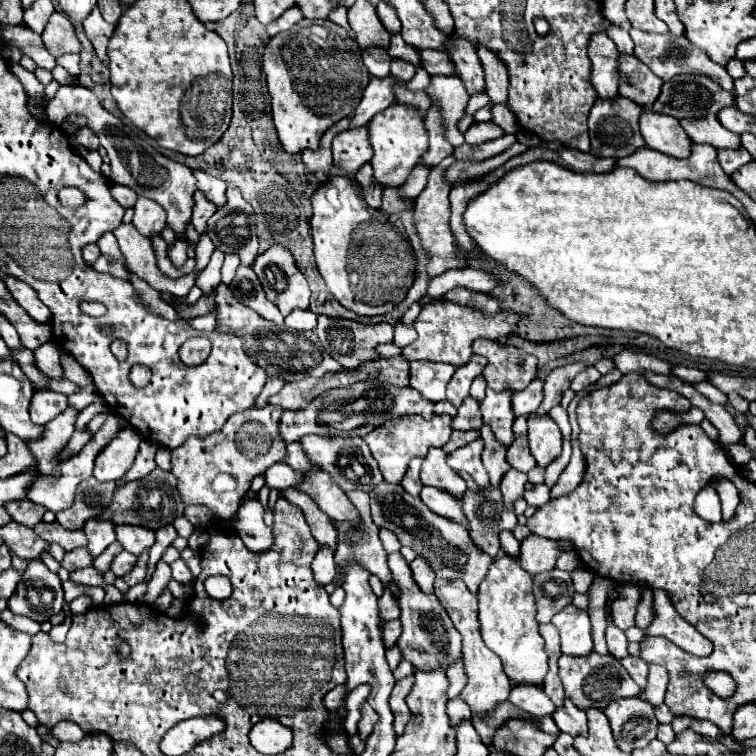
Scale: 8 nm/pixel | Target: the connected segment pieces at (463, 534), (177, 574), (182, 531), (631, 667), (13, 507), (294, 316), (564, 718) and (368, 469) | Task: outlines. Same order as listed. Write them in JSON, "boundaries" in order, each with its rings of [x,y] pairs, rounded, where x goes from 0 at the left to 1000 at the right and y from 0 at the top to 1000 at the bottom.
{"boundaries":[[[[504,638],[491,651],[491,683],[499,696],[509,696],[517,704],[522,704],[522,709],[533,722],[541,722],[554,735],[560,735],[567,743],[567,749],[575,754],[578,765],[591,765],[591,767],[610,765],[618,772],[618,778],[626,786],[631,786],[631,778],[642,765],[644,751],[652,741],[642,730],[626,722],[618,701],[610,693],[578,683],[554,659],[538,656],[530,640],[512,640],[512,638]]],[[[242,738],[231,741],[231,743],[226,746],[226,754],[229,754],[229,765],[231,765],[234,770],[239,770],[239,772],[253,772],[253,770],[255,770],[255,759],[253,759],[253,754],[250,754],[250,749],[245,746]]],[[[243,681],[231,685],[228,693],[234,701],[235,708],[245,712],[249,712],[259,700],[259,696],[253,693]]],[[[824,870],[821,873],[824,884],[832,889],[832,894],[845,905],[848,913],[853,913],[856,907],[856,889],[858,889],[858,878],[848,870]]],[[[28,661],[28,664],[17,664],[17,667],[9,667],[7,669],[9,677],[17,683],[20,690],[36,696],[36,698],[44,698],[46,693],[54,690],[57,685],[57,677],[60,672],[57,669],[49,669],[44,667],[41,661]]],[[[388,410],[380,421],[377,421],[377,431],[385,437],[414,437],[419,429],[419,415],[411,410]]],[[[745,926],[745,934],[734,937],[731,952],[742,968],[750,968],[755,974],[776,974],[776,947],[771,939],[766,939],[755,926]]],[[[401,577],[398,590],[406,601],[406,608],[419,616],[422,622],[433,624],[454,651],[462,648],[480,648],[491,651],[504,635],[504,624],[485,593],[485,587],[478,579],[427,579],[427,577]]]]}

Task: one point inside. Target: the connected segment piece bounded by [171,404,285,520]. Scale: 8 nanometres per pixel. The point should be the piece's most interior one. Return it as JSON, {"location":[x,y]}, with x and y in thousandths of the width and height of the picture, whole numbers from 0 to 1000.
{"location":[286,623]}

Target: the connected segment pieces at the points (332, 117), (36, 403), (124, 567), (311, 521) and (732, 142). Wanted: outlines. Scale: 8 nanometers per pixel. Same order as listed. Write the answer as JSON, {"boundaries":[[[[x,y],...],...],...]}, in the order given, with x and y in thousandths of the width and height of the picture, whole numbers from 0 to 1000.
{"boundaries":[[[[398,26],[380,42],[356,53],[348,69],[348,95],[358,124],[361,161],[374,196],[385,204],[403,196],[417,198],[433,169],[464,153],[480,130],[491,98],[480,85],[478,63],[446,32],[425,34],[417,26]]],[[[46,519],[38,537],[38,548],[46,561],[60,563],[65,556],[78,550],[86,540],[89,540],[89,524],[75,519]]],[[[163,728],[163,730],[160,730],[160,733],[155,733],[155,735],[152,735],[152,741],[147,743],[147,754],[160,765],[160,762],[165,762],[168,757],[173,757],[173,751],[179,749],[179,741],[181,741],[181,735],[179,735],[179,733],[173,733],[173,730]]],[[[372,648],[369,653],[403,677],[406,693],[411,696],[411,704],[414,704],[417,714],[422,717],[422,722],[435,722],[440,728],[446,725],[446,704],[443,704],[435,683],[427,680],[406,653],[398,653],[398,651],[390,651],[390,648]]],[[[935,151],[930,156],[903,156],[901,167],[906,169],[909,180],[919,190],[938,190],[946,196],[978,196],[980,185],[970,175],[962,175],[946,151]]]]}

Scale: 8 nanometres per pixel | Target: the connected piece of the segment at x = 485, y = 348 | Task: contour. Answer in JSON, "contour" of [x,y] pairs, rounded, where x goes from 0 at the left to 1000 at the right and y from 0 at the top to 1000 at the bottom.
{"contour":[[[634,447],[626,455],[626,466],[647,476],[639,489],[639,497],[644,503],[644,511],[652,516],[689,516],[710,497],[710,474],[694,468],[687,460]]]}

